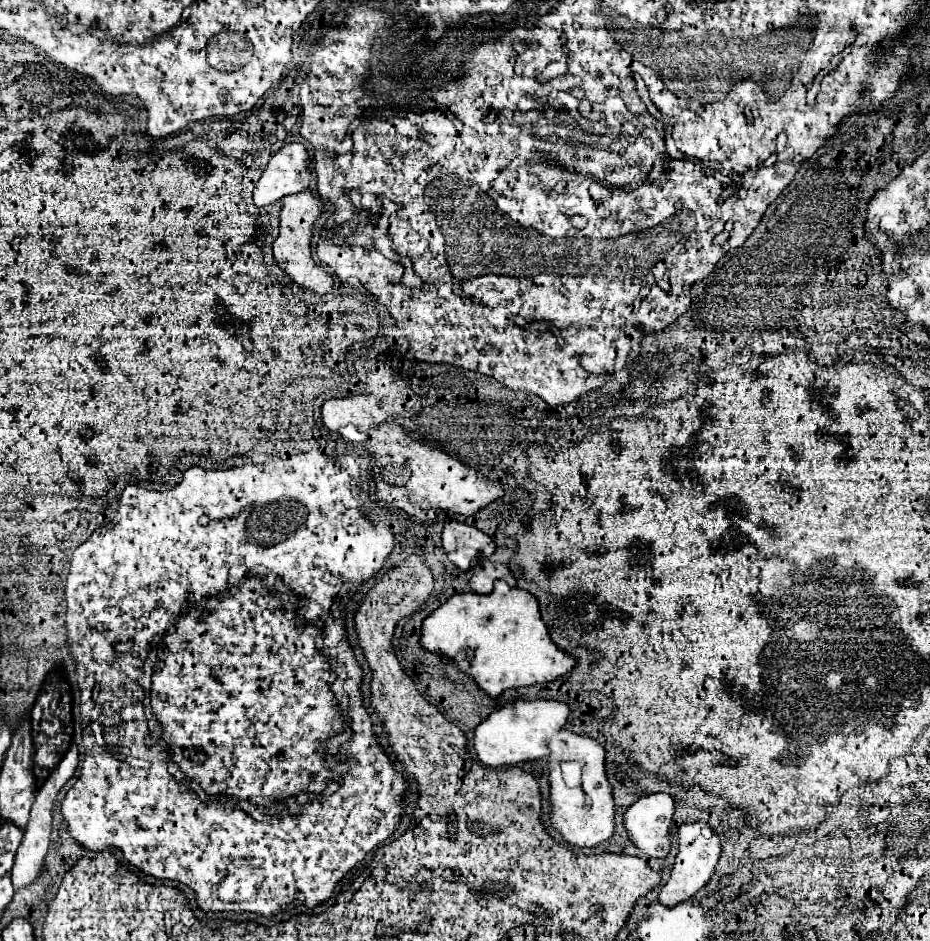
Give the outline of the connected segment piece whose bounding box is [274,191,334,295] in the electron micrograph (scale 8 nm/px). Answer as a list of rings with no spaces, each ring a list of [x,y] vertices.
[[[302,191],[284,197],[280,205],[282,205],[282,219],[278,219],[278,225],[274,225],[274,257],[278,257],[278,265],[282,265],[282,269],[290,273],[290,281],[298,281],[302,289],[314,289],[314,293],[318,295],[330,293],[330,289],[334,289],[334,277],[316,265],[310,251],[314,223],[324,211],[324,203],[316,199],[310,191]]]

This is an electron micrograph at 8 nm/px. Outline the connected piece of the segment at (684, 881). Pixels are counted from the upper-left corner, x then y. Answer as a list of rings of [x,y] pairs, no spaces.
[[[704,821],[680,825],[678,833],[680,833],[680,853],[676,855],[676,863],[674,863],[674,869],[672,869],[668,883],[660,891],[660,901],[666,907],[674,907],[674,905],[694,897],[710,881],[710,877],[716,873],[716,863],[718,863],[720,853],[722,853],[720,837]]]

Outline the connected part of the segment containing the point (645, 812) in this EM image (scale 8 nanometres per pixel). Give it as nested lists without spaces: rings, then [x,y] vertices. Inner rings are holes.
[[[652,793],[640,797],[624,815],[630,839],[648,857],[666,857],[672,849],[670,829],[674,825],[674,797]]]

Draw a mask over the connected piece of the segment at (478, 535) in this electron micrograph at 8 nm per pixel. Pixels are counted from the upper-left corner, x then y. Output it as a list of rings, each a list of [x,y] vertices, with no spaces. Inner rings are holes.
[[[450,517],[444,523],[442,547],[446,549],[448,559],[462,571],[468,571],[474,559],[490,557],[496,551],[496,543],[490,535]]]

